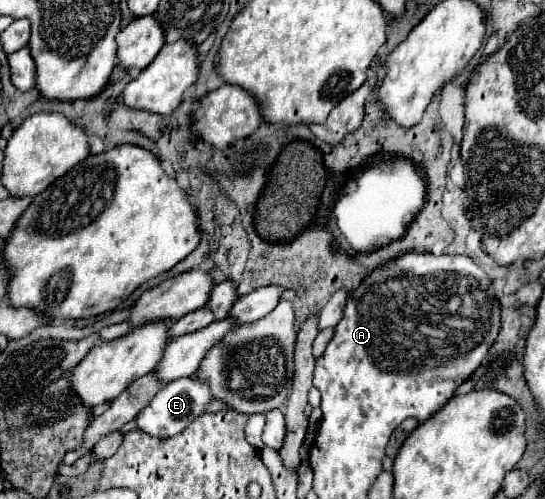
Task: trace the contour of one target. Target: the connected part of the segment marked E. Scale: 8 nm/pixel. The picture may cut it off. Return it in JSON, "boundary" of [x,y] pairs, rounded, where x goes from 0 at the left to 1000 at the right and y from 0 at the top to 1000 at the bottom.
{"boundary":[[[349,754],[349,758],[330,758],[319,762],[305,774],[297,774],[286,794],[275,802],[275,810],[268,818],[261,818],[250,834],[250,854],[253,862],[286,874],[286,878],[312,878],[327,866],[334,866],[352,842],[360,842],[367,830],[374,830],[378,810],[389,806],[389,790],[385,778],[378,770],[371,770],[363,758]]]}

